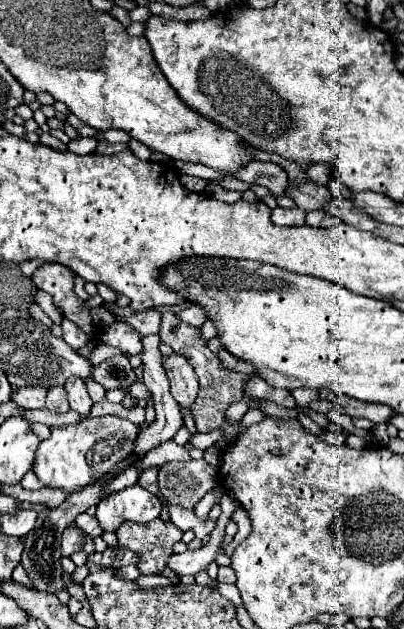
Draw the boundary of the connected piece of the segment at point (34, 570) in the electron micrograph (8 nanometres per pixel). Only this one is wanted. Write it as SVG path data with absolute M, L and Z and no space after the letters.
M95 484L95 486L87 486L77 494L71 494L61 506L49 510L49 512L39 512L37 524L35 528L27 534L25 538L25 550L23 550L23 558L21 558L21 566L27 570L27 576L31 578L31 586L39 592L49 592L49 594L57 594L59 590L65 590L65 582L63 582L63 568L61 568L61 534L63 530L75 522L75 518L85 512L89 506L97 506L103 500L103 490L107 484Z

